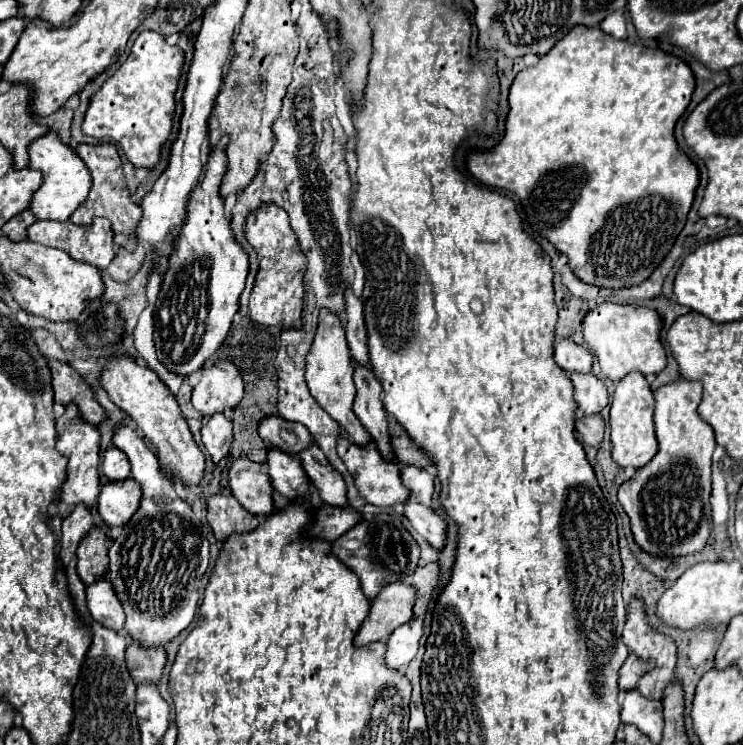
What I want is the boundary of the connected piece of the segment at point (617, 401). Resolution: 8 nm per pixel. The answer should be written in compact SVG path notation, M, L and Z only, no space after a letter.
M637 371L625 375L613 393L611 403L611 443L613 443L613 459L621 467L645 467L657 453L657 435L653 431L653 391L645 377Z

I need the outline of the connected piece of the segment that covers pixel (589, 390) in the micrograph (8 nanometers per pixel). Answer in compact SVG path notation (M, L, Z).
M573 373L571 375L573 387L575 387L575 401L579 405L579 415L597 415L607 405L607 389L601 379L597 379L593 373Z

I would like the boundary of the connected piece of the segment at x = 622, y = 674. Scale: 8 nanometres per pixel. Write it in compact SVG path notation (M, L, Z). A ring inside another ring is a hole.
M629 655L619 669L619 691L625 693L629 689L635 689L639 679L643 677L643 671L647 671L647 665L641 663L635 655Z

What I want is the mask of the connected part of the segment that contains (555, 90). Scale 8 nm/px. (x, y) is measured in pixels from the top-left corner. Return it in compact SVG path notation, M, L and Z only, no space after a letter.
M575 27L571 35L565 35L555 47L539 59L535 67L523 69L517 73L511 89L509 89L509 113L505 117L505 133L499 139L499 143L493 149L471 149L465 155L465 167L467 171L481 181L487 187L501 187L505 191L511 191L519 197L523 211L527 215L527 223L535 233L545 237L555 245L555 249L561 255L567 255L569 269L587 285L595 287L607 287L613 291L633 287L643 283L655 267L665 259L665 255L671 251L675 237L681 233L687 213L691 209L695 187L699 183L699 171L697 167L677 149L673 127L675 121L681 117L685 107L691 101L691 93L695 87L695 79L691 69L677 57L665 55L657 49L645 49L639 45L629 45L625 41L617 41L609 35L603 35L597 27Z

